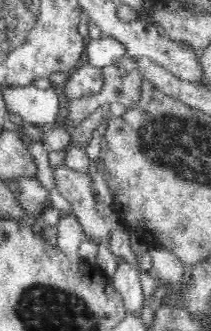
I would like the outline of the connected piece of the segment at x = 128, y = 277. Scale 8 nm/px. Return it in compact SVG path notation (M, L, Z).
M119 257L116 269L112 273L112 283L122 297L125 311L139 310L144 305L144 295L140 285L138 271L130 265L128 259Z

